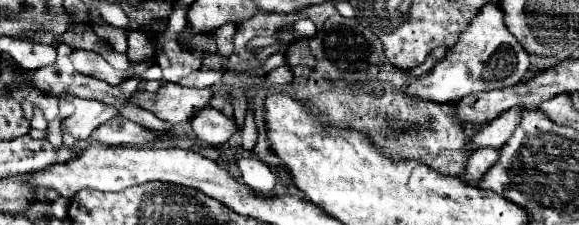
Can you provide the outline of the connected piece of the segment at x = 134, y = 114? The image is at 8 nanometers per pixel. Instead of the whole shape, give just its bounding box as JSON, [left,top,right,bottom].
[119,105,169,131]

